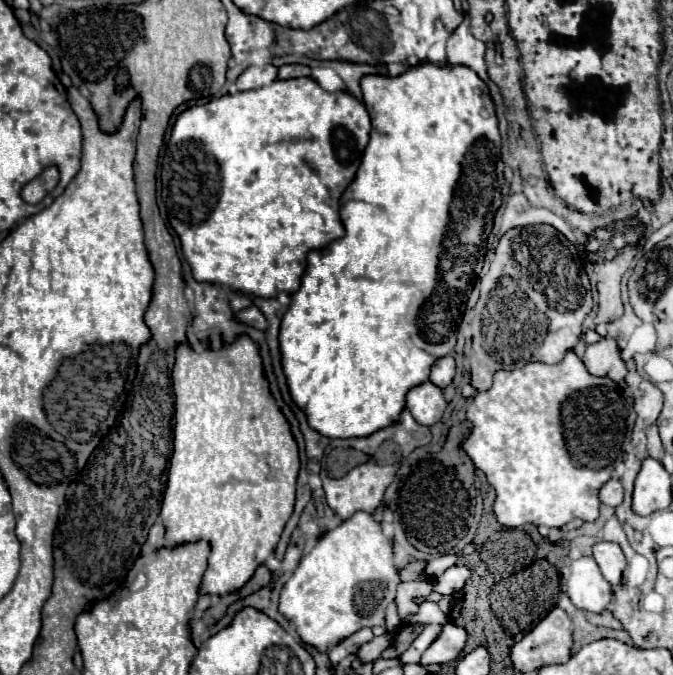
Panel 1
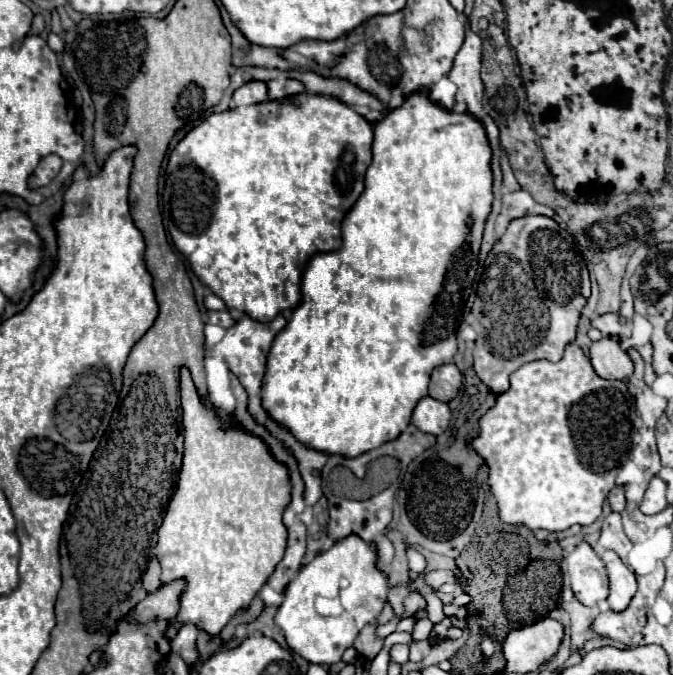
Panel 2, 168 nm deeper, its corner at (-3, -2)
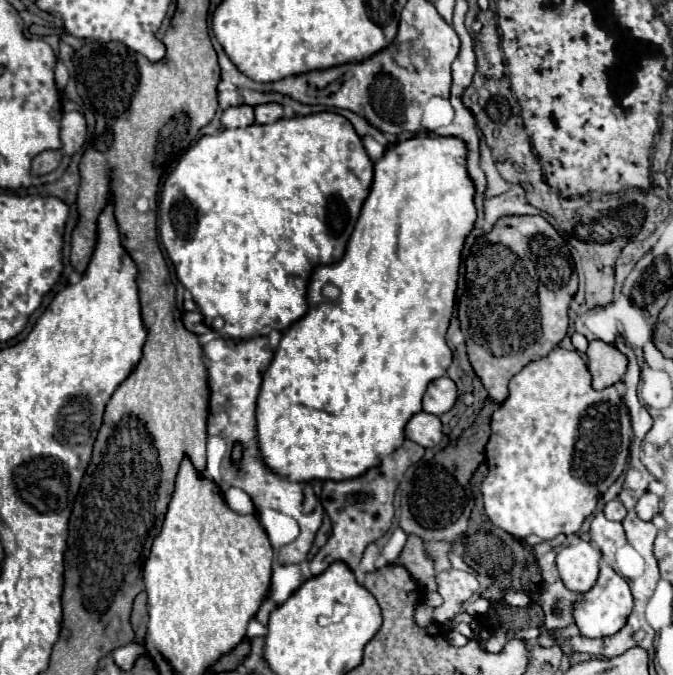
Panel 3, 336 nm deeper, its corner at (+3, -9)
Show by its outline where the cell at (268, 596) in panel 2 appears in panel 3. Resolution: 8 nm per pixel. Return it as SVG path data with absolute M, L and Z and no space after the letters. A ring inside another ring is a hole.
M253 618L250 620L247 627L247 636L251 641L255 638L264 637L268 632L267 625L261 624L257 619Z

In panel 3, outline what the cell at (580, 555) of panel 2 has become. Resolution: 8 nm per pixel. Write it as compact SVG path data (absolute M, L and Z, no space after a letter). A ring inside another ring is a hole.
M579 540L573 546L565 546L557 554L557 566L563 584L579 594L589 592L597 582L599 560L601 552L595 550L589 542Z

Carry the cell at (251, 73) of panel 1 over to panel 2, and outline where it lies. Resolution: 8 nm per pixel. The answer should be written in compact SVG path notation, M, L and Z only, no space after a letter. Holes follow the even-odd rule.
M249 81L233 93L235 107L255 105L255 103L263 103L263 101L267 101L267 85L261 81Z

